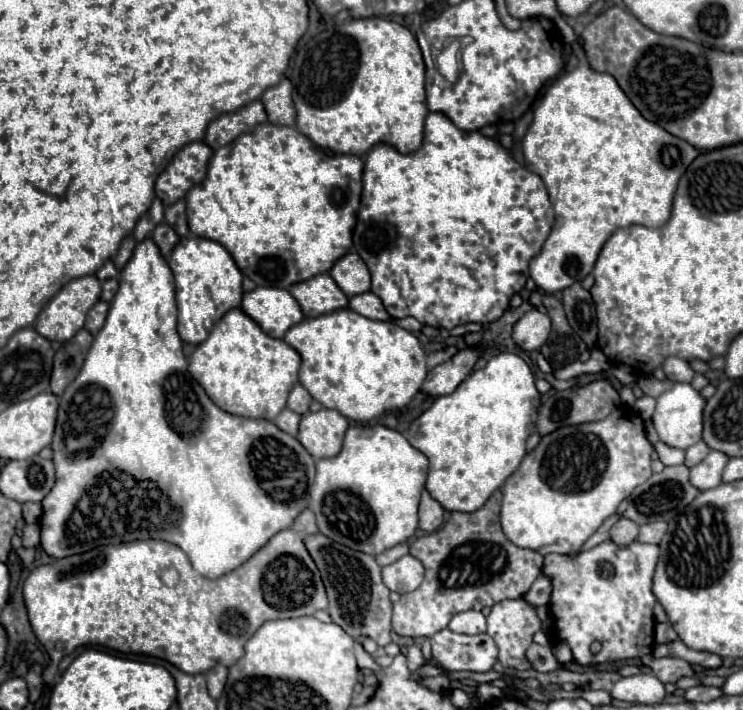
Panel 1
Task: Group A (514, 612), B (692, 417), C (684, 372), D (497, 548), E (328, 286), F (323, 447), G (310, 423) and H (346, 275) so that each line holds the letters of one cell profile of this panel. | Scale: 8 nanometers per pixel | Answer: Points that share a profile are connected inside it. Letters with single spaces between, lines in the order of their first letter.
A
B
C
D
E
F G
H

